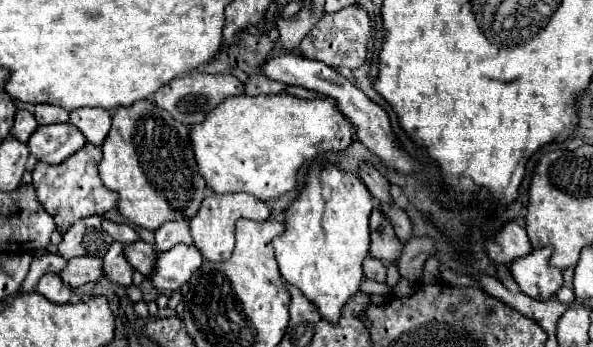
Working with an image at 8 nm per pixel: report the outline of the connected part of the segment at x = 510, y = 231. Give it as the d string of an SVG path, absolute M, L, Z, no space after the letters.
M509 222L503 226L503 230L487 242L487 252L491 260L499 264L511 264L517 258L523 258L531 252L531 242L527 238L527 232L523 226Z

